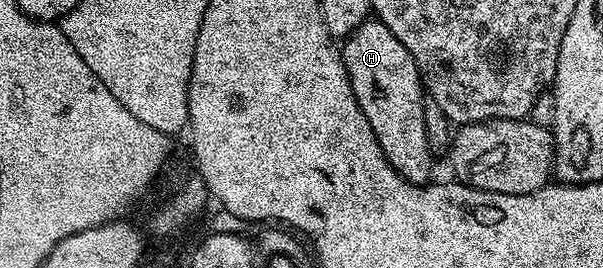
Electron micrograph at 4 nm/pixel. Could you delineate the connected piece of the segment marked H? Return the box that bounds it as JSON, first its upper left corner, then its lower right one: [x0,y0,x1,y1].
[341,19,436,185]

